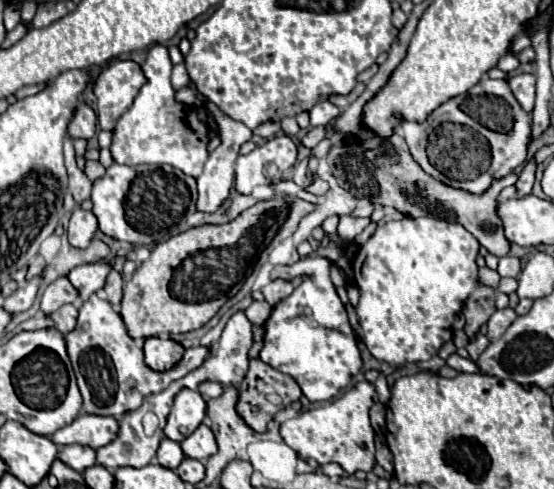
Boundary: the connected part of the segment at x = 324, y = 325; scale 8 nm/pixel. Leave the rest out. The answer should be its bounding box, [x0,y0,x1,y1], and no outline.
[260,256,362,402]

